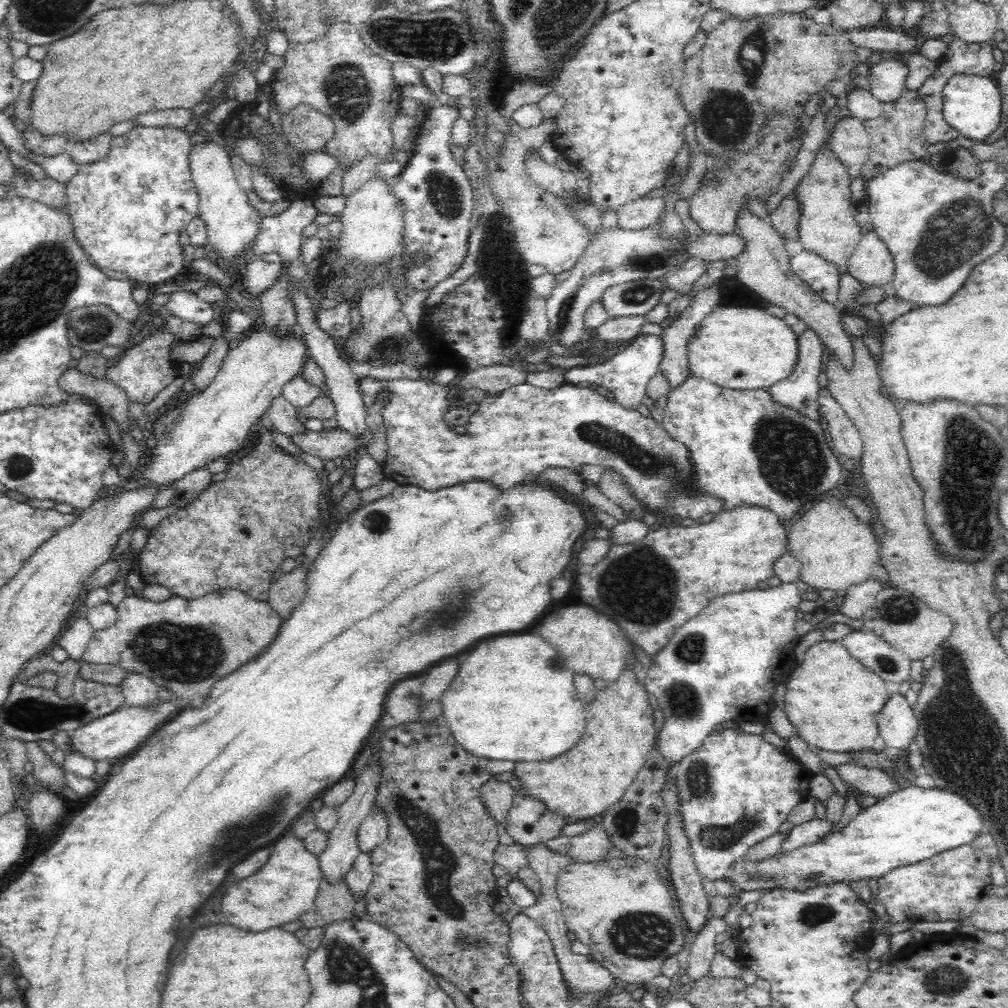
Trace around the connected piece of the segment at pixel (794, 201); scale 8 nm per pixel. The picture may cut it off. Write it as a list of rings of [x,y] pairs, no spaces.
[[[793,191],[786,198],[780,200],[776,210],[772,212],[771,219],[774,227],[781,233],[781,237],[788,238],[797,245],[799,243],[800,218],[802,218],[802,204],[797,192]]]

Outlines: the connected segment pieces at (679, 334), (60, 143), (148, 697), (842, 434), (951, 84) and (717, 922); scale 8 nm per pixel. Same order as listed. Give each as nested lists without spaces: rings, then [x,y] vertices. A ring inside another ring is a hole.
[[[718,281],[712,284],[712,286],[708,286],[708,288],[698,290],[698,292],[696,292],[694,296],[691,295],[691,297],[690,304],[688,304],[688,307],[680,314],[678,320],[670,324],[670,326],[665,328],[661,333],[662,339],[664,339],[664,356],[662,356],[659,370],[664,371],[666,375],[668,375],[670,389],[677,384],[682,384],[689,376],[688,342],[694,338],[696,330],[702,326],[702,321],[722,306],[722,297]]]
[[[28,118],[24,123],[26,128],[20,132],[22,136],[22,146],[28,152],[28,156],[44,156],[44,158],[54,158],[60,154],[66,154],[70,149],[71,143],[68,135],[64,133],[50,133],[44,135],[40,129],[32,125]]]
[[[126,671],[120,682],[125,705],[149,705],[158,700],[158,686],[139,672]]]
[[[827,391],[819,392],[819,410],[824,414],[832,437],[833,450],[861,464],[863,456],[863,440],[852,421],[845,415],[837,400]]]
[[[956,74],[944,86],[942,112],[946,122],[972,141],[982,142],[994,132],[1002,120],[1002,95],[998,83],[985,76]]]
[[[708,912],[708,924],[697,936],[692,937],[689,965],[683,972],[685,980],[702,980],[710,974],[714,954],[719,950],[719,945],[715,942],[716,936],[732,930],[736,931],[736,928],[728,926],[724,920],[714,918],[711,912]]]

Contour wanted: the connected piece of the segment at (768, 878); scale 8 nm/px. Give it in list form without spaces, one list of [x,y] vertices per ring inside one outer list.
[[[910,786],[898,790],[888,797],[879,799],[876,804],[861,809],[840,832],[832,830],[828,835],[821,836],[814,842],[790,849],[778,851],[763,859],[748,859],[740,857],[730,866],[728,880],[746,892],[764,892],[772,890],[789,890],[790,892],[806,892],[816,886],[832,886],[832,884],[852,884],[852,882],[882,878],[884,874],[896,868],[916,864],[921,860],[934,856],[936,853],[959,847],[961,844],[971,844],[974,837],[984,831],[979,814],[966,804],[960,796],[932,788],[925,790],[920,786]]]

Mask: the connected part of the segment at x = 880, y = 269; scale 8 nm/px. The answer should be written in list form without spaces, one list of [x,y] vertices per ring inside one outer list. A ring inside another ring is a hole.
[[[866,232],[848,260],[848,273],[862,285],[893,282],[894,257],[876,232]]]

